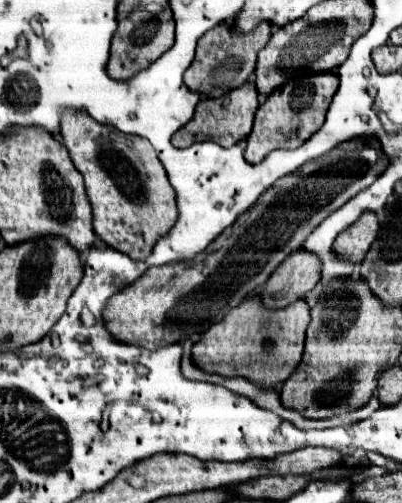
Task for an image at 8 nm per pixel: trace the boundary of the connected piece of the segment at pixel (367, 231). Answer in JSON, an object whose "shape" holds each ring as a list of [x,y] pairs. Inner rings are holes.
{"shape":[[[365,211],[359,221],[353,223],[353,227],[347,227],[347,231],[341,231],[341,235],[335,239],[335,251],[339,255],[349,257],[351,261],[363,261],[367,249],[371,247],[373,239],[377,237],[379,221],[373,211]]]}

